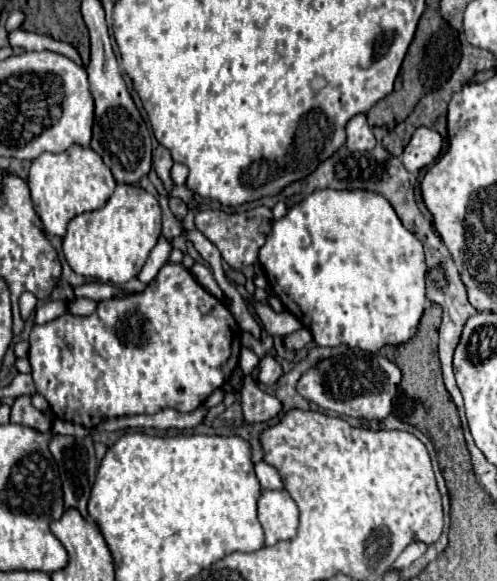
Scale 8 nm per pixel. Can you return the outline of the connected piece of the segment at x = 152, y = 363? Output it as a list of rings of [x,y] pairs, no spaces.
[[[164,264],[144,292],[130,294],[124,300],[100,302],[92,316],[78,318],[66,312],[52,322],[36,324],[28,342],[28,360],[32,364],[36,392],[44,394],[60,420],[76,422],[84,428],[94,428],[106,418],[156,414],[164,408],[192,412],[216,388],[228,382],[240,358],[238,322],[182,264]]]

